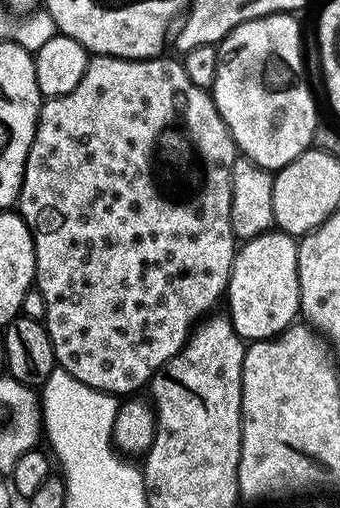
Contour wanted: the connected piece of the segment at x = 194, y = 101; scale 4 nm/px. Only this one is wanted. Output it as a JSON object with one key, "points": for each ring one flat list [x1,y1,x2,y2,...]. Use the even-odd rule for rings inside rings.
{"points":[[95,56,76,91,47,100,42,114,38,116,38,130,28,155,24,183,16,206,34,237,38,272,36,289,42,292,42,301,46,304,44,324,52,339,59,366,68,375,80,379,80,383,119,399,145,390,156,374,165,370,170,360,186,346,199,322,217,310,214,308,218,300,227,296,236,256,236,238,232,231,232,171,240,159,238,146,213,96,188,79,188,71,181,60,166,60,129,61,119,57]]}

